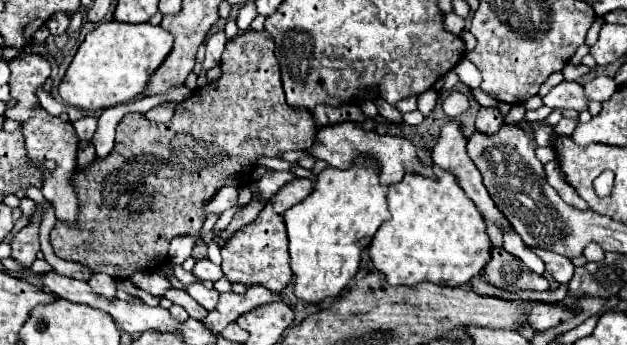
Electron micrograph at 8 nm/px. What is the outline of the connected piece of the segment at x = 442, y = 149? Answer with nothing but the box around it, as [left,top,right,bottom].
[432,122,508,228]

